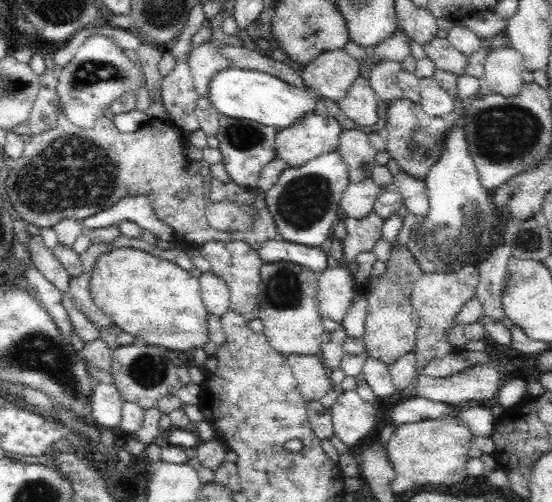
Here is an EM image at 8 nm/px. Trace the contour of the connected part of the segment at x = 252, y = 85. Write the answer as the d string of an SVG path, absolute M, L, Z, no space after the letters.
M226 67L212 75L208 99L220 115L256 121L278 130L286 129L309 114L314 114L320 103L320 95L314 88L300 88L266 72L236 67Z

